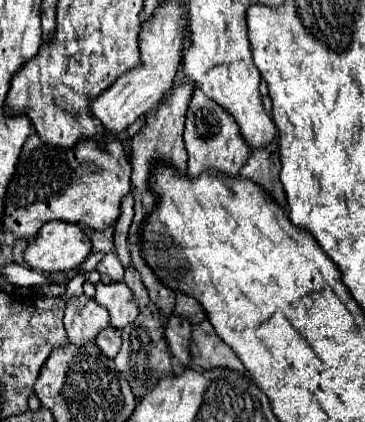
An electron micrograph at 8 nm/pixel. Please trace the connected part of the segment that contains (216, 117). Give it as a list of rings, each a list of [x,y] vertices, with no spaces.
[[[195,87],[191,105],[187,109],[187,121],[185,121],[185,147],[189,153],[189,169],[187,173],[191,177],[197,177],[205,169],[217,169],[227,175],[239,175],[241,165],[245,165],[245,157],[249,157],[249,145],[239,133],[237,121],[215,101],[211,101],[199,87]]]

